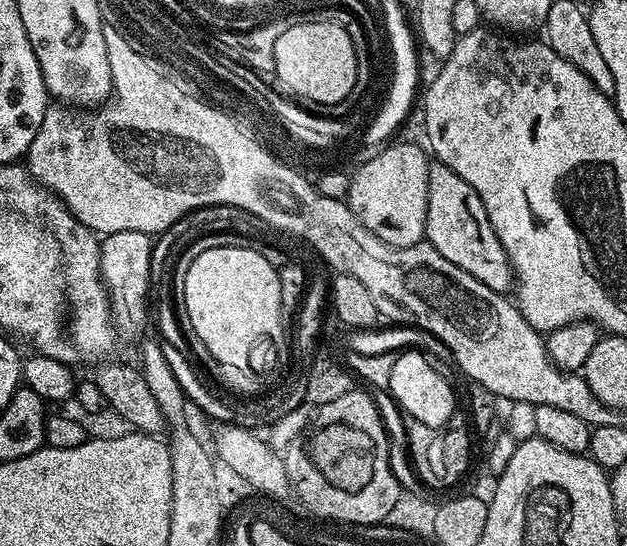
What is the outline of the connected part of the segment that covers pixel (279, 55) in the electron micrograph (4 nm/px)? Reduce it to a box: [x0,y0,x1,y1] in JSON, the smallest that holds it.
[274,20,358,104]

